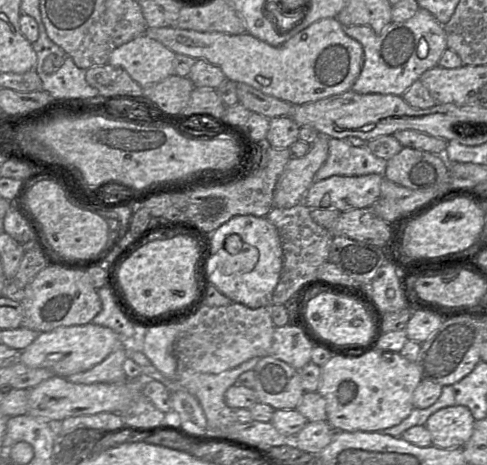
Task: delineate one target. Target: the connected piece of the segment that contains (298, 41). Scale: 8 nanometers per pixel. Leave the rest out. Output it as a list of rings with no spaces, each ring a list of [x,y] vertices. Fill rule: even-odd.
[[[323,18],[281,46],[271,46],[251,34],[199,32],[174,27],[147,27],[145,35],[175,54],[203,59],[221,68],[228,80],[248,84],[292,105],[315,102],[351,89],[363,62],[362,45],[344,32],[337,18]]]

